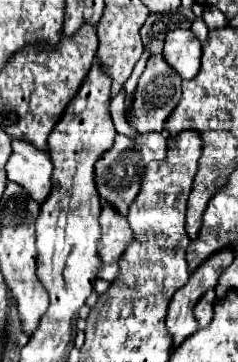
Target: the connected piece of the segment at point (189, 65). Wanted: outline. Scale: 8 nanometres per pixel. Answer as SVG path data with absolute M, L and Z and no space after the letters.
M174 29L166 33L162 57L182 77L192 79L200 69L200 41L188 29Z

